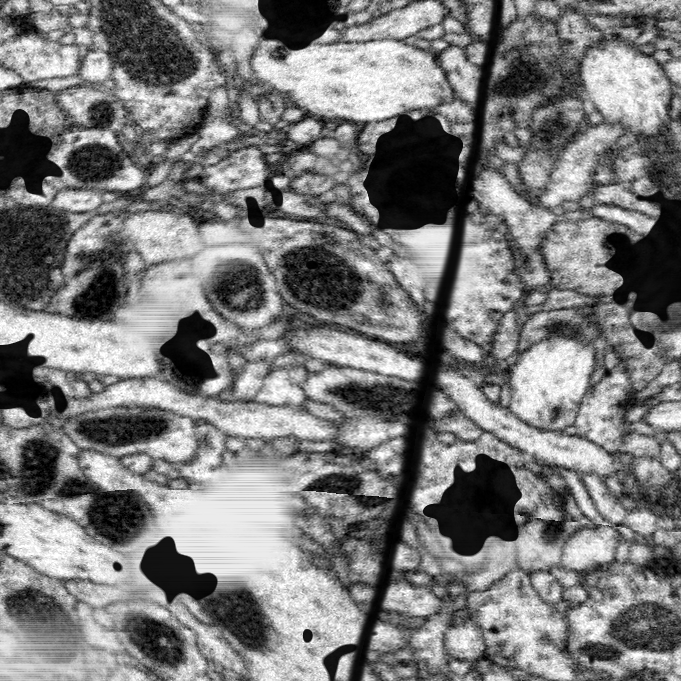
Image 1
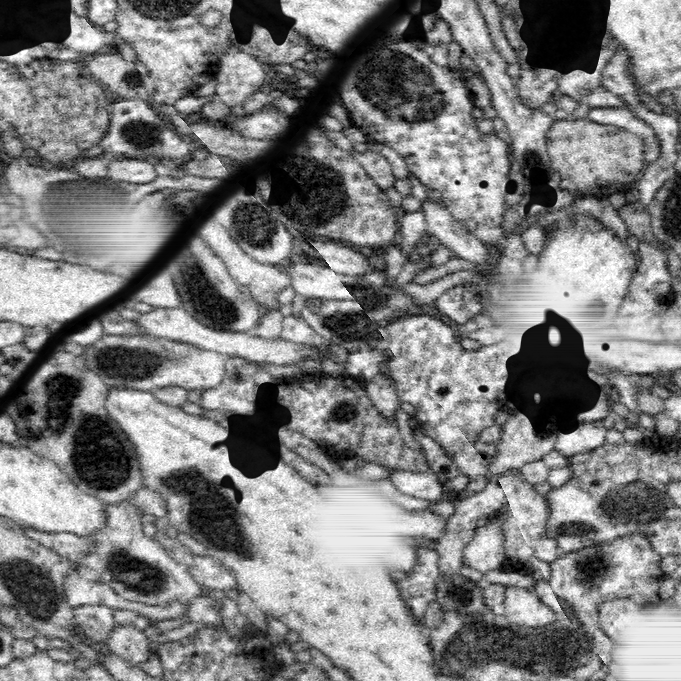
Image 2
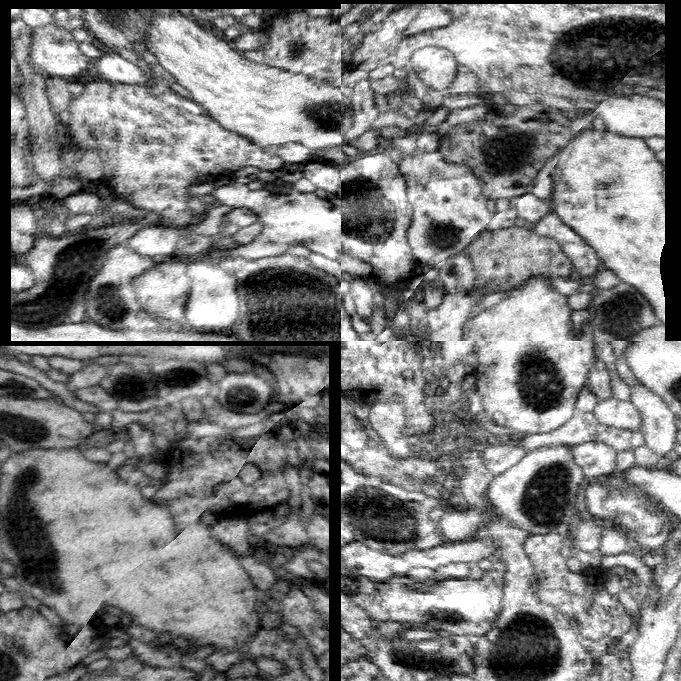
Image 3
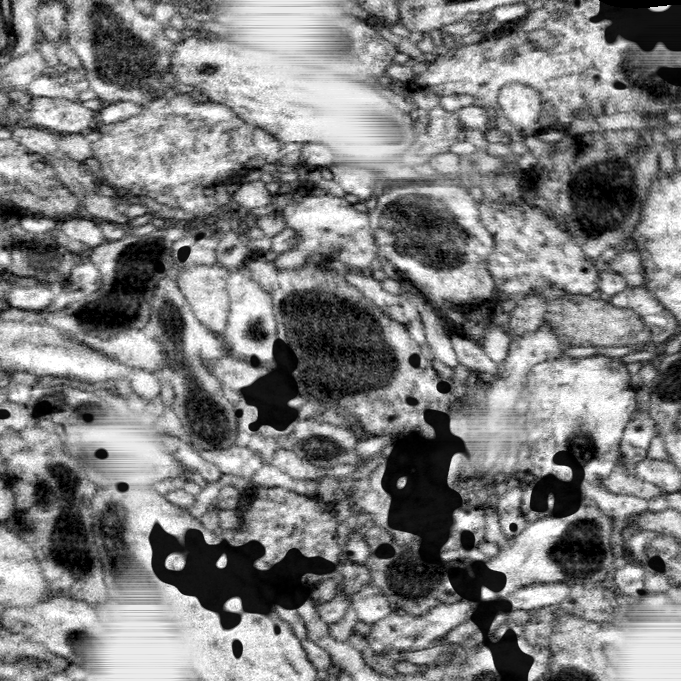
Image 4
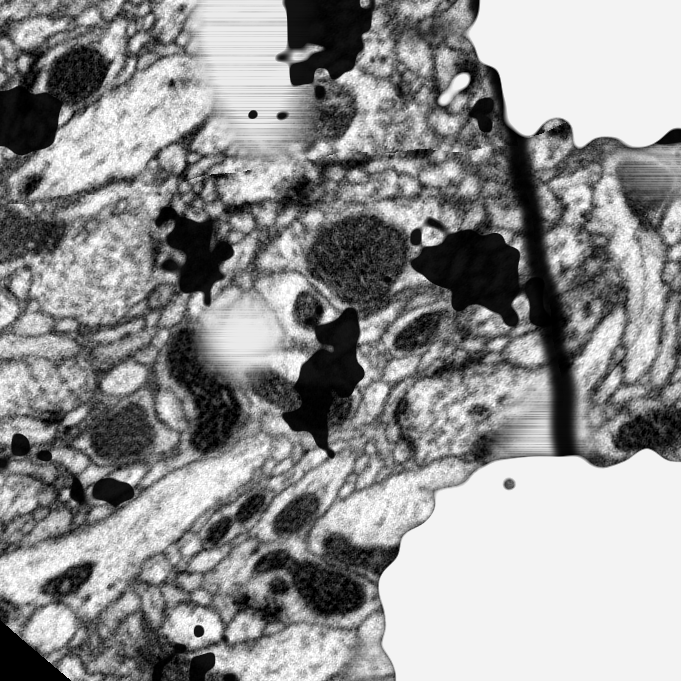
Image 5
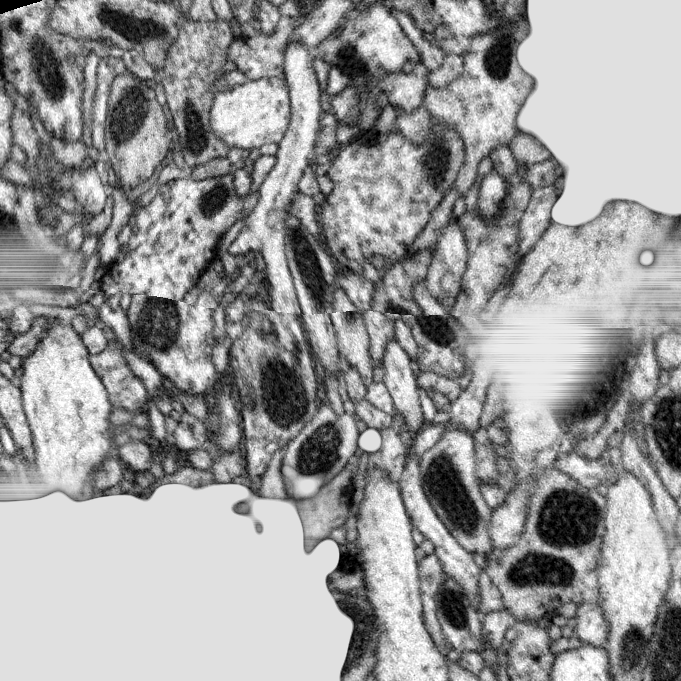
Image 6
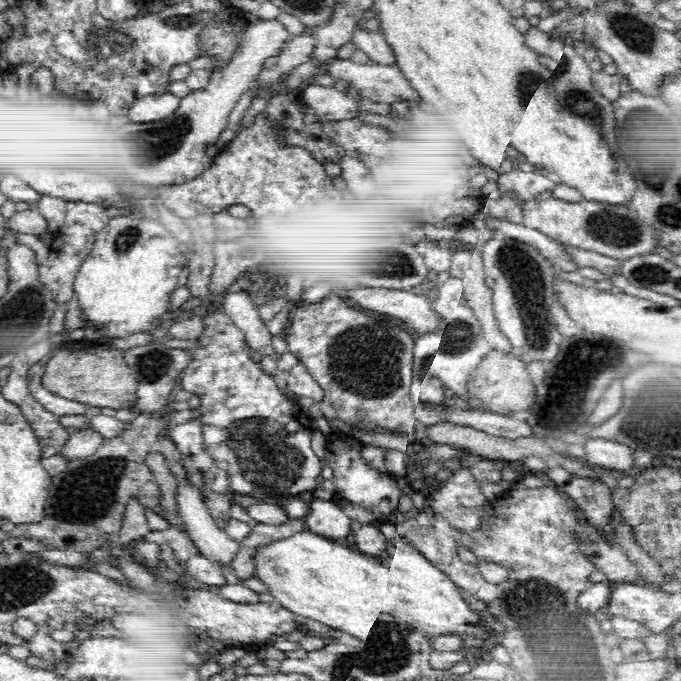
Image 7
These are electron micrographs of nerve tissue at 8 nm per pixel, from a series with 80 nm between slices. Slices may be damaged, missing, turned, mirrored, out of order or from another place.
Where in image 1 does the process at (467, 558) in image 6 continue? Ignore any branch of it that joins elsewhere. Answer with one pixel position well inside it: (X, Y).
(238, 421)

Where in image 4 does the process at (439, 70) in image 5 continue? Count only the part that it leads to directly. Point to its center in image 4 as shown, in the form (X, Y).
(525, 353)

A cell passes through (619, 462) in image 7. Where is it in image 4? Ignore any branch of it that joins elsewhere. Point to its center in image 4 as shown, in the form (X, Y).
(87, 231)

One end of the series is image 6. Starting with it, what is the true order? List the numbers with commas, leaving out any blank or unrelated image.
6, 1, 2, 7, 5, 4, 3

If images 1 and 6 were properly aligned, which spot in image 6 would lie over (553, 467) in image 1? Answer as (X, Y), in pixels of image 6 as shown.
(319, 79)

